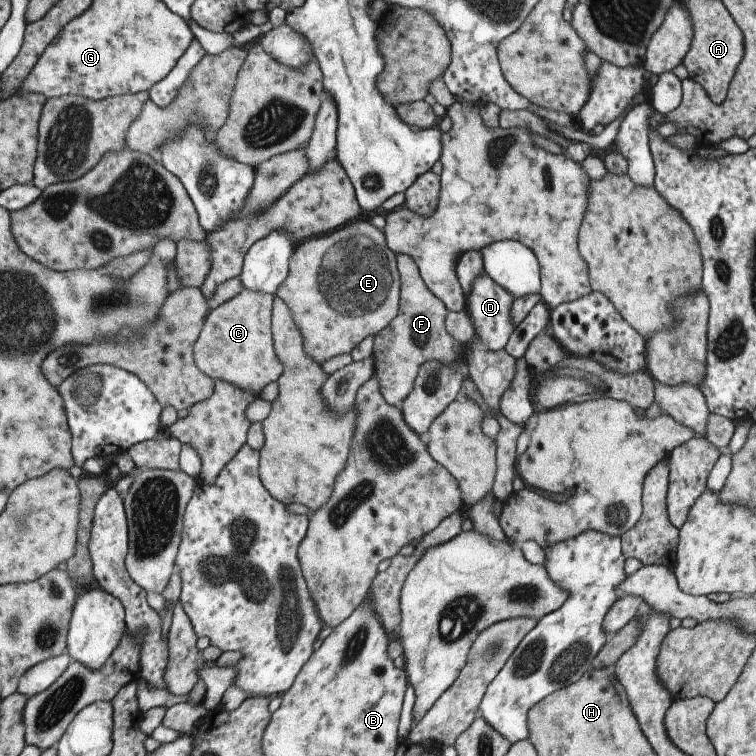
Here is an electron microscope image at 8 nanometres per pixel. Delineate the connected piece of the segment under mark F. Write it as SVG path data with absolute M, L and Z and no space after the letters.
M403 253L396 254L397 270L401 281L398 315L378 335L373 337L374 379L385 402L402 409L404 400L413 390L420 368L429 361L454 367L457 343L446 331L445 321L449 311L445 305L425 286L414 260Z

